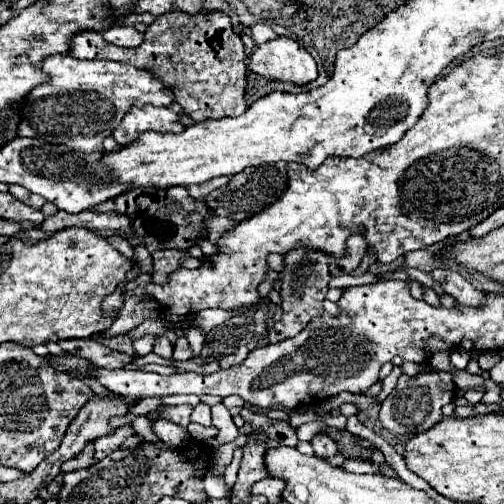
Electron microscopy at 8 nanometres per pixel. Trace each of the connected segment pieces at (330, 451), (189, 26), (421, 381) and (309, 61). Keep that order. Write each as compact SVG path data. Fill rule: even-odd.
M316 434L312 440L310 440L312 448L314 448L314 454L320 456L320 458L330 458L338 452L336 448L336 442L332 438L328 438L326 434Z
M174 10L156 16L156 20L144 32L144 42L138 48L112 46L106 44L100 32L84 30L72 36L68 54L72 54L72 58L102 58L148 70L168 90L172 90L174 100L182 106L182 112L194 122L204 118L240 116L248 108L244 100L248 88L244 44L234 32L230 18L220 10L210 10L206 14L184 14Z
M420 372L418 376L412 376L412 378L402 374L398 378L398 384L392 390L392 394L380 406L380 414L378 414L380 422L388 432L392 432L396 436L400 436L400 434L412 436L412 434L424 432L442 420L440 410L442 410L442 406L452 402L454 390L456 390L456 386L448 372ZM390 418L402 418L404 422L394 422Z
M286 36L256 46L248 56L248 70L294 84L308 84L318 76L314 58L296 40Z

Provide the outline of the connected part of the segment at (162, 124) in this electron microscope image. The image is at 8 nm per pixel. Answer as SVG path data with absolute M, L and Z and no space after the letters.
M144 106L144 108L132 108L118 124L118 128L112 132L112 136L116 142L120 142L120 146L126 146L134 142L140 132L146 132L146 130L182 132L184 126L178 122L178 114L170 112L168 108Z

